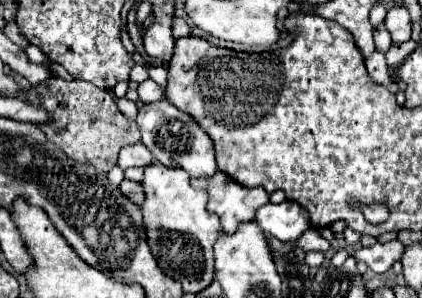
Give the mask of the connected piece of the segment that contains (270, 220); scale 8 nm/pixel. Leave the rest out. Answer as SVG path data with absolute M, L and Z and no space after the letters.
M283 200L281 204L269 202L261 206L255 222L261 226L261 230L265 230L265 234L273 234L283 242L293 242L307 228L311 228L309 212L293 200Z

